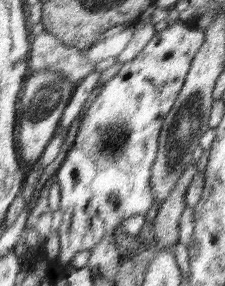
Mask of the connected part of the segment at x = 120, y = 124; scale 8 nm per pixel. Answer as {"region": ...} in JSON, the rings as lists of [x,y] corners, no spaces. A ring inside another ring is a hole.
{"region":[[[170,22],[164,23],[159,27],[157,33],[151,38],[150,42],[145,46],[143,51],[139,52],[137,56],[133,57],[133,60],[125,62],[121,66],[121,70],[109,80],[101,88],[97,98],[92,102],[89,110],[81,120],[80,127],[77,132],[73,146],[67,152],[65,159],[59,166],[53,178],[54,182],[60,187],[60,205],[59,209],[63,211],[61,225],[59,226],[57,233],[60,236],[60,250],[58,254],[58,262],[67,268],[70,268],[71,259],[82,250],[91,250],[95,244],[97,244],[104,236],[107,236],[110,232],[118,229],[120,224],[126,218],[133,216],[134,214],[146,214],[151,205],[153,204],[153,195],[151,191],[151,168],[155,160],[158,151],[158,138],[162,129],[162,124],[167,118],[167,114],[171,111],[171,108],[175,105],[176,99],[180,90],[183,88],[185,78],[190,70],[193,58],[197,55],[197,51],[201,45],[203,45],[203,39],[205,39],[206,29],[199,29],[196,27],[189,27],[185,22]]]}

